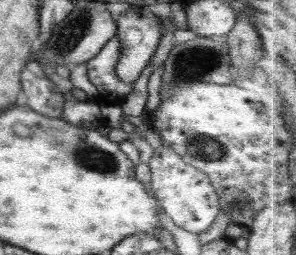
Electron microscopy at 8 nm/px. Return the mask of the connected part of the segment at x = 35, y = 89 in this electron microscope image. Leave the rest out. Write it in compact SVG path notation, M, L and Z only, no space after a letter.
M35 76L33 80L21 83L20 87L23 95L19 101L23 107L49 119L59 118L62 115L65 101L52 81Z

